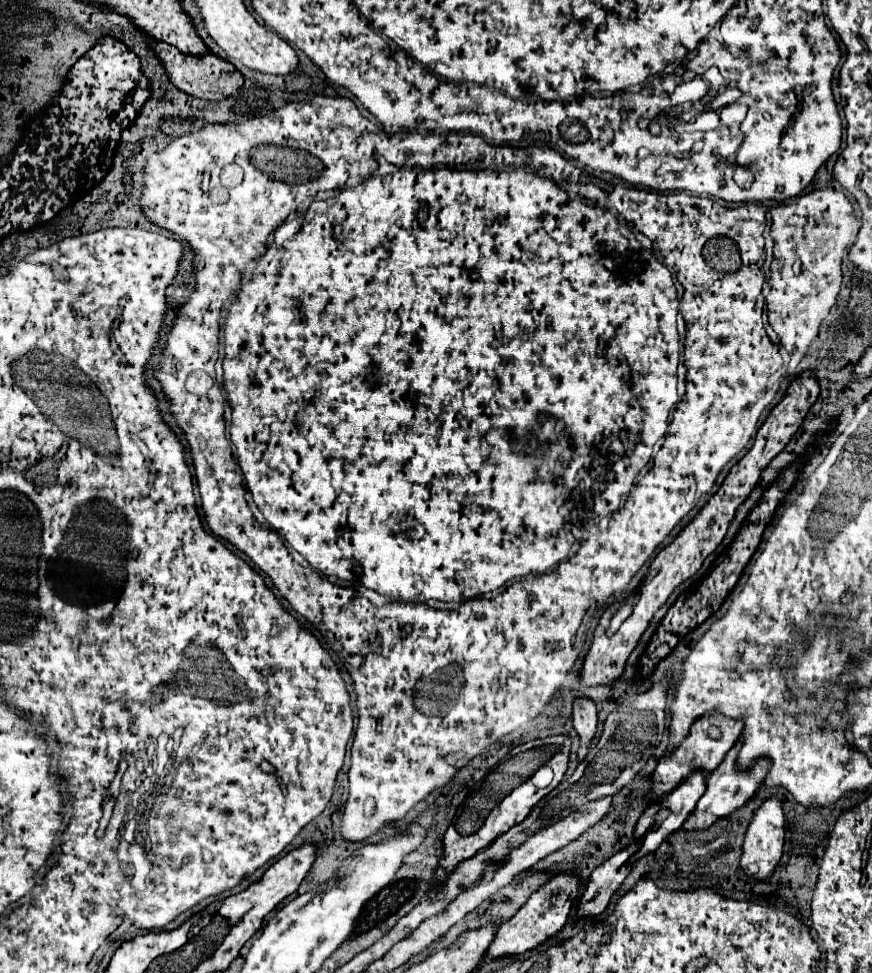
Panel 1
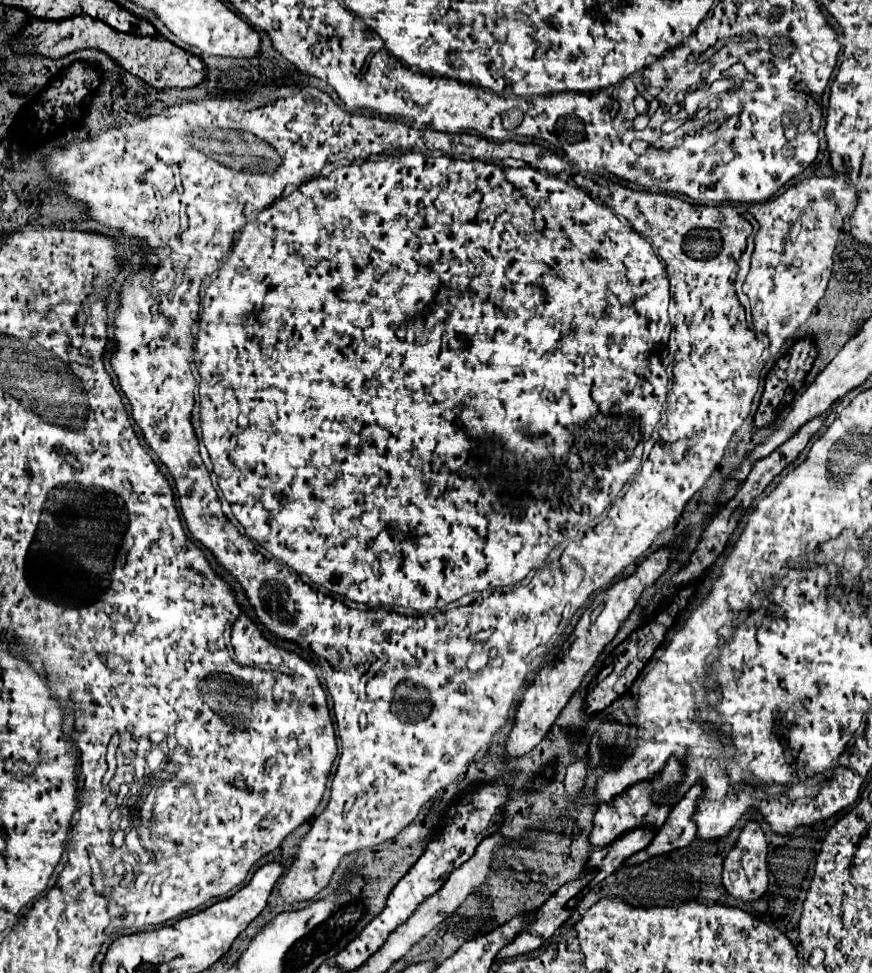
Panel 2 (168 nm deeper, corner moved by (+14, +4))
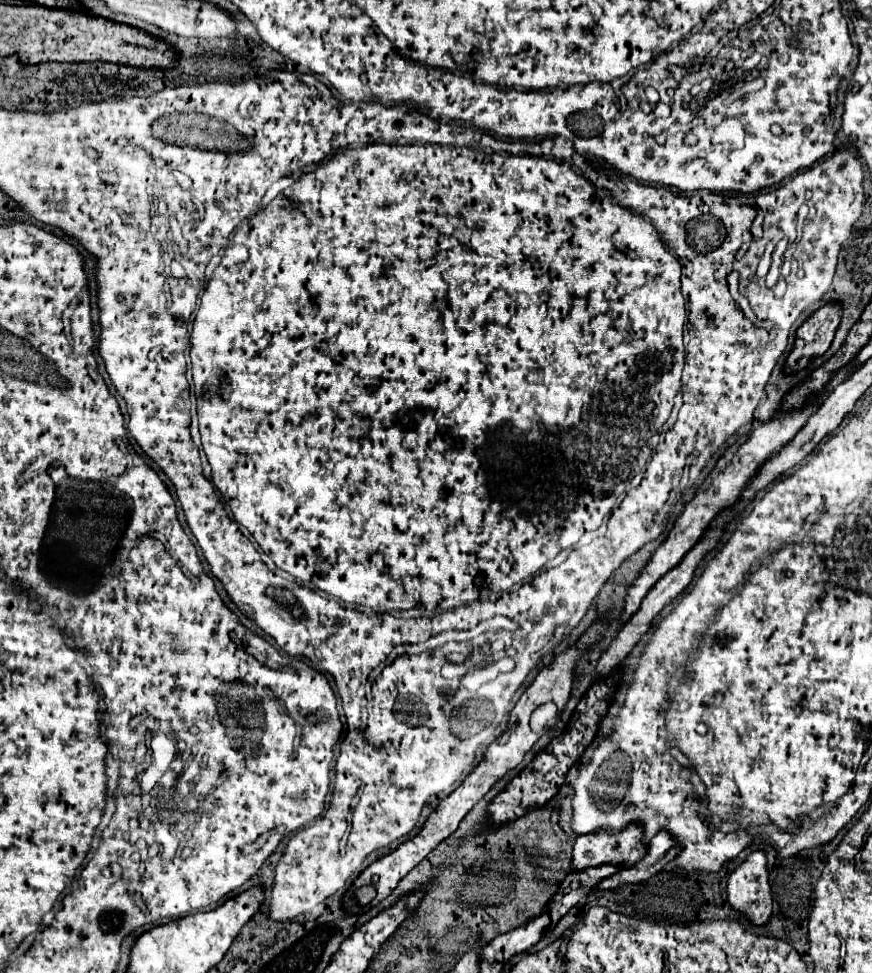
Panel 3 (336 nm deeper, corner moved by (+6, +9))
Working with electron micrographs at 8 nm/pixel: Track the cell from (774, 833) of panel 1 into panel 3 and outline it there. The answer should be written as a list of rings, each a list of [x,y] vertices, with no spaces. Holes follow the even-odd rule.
[[[753,852],[729,876],[727,902],[753,926],[763,926],[769,922],[773,896],[767,876],[767,858],[763,852]]]

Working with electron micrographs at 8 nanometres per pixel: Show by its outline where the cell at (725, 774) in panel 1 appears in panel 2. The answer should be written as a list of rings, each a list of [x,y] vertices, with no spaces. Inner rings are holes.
[[[697,781],[683,795],[683,799],[679,799],[677,805],[671,809],[669,817],[665,819],[665,823],[659,829],[659,833],[655,835],[655,839],[645,849],[635,853],[627,861],[627,865],[635,865],[635,863],[641,863],[653,855],[663,855],[673,849],[689,845],[697,837],[697,825],[693,821],[693,815],[697,811],[697,803],[703,793],[705,793],[705,785],[703,785],[703,781]]]

